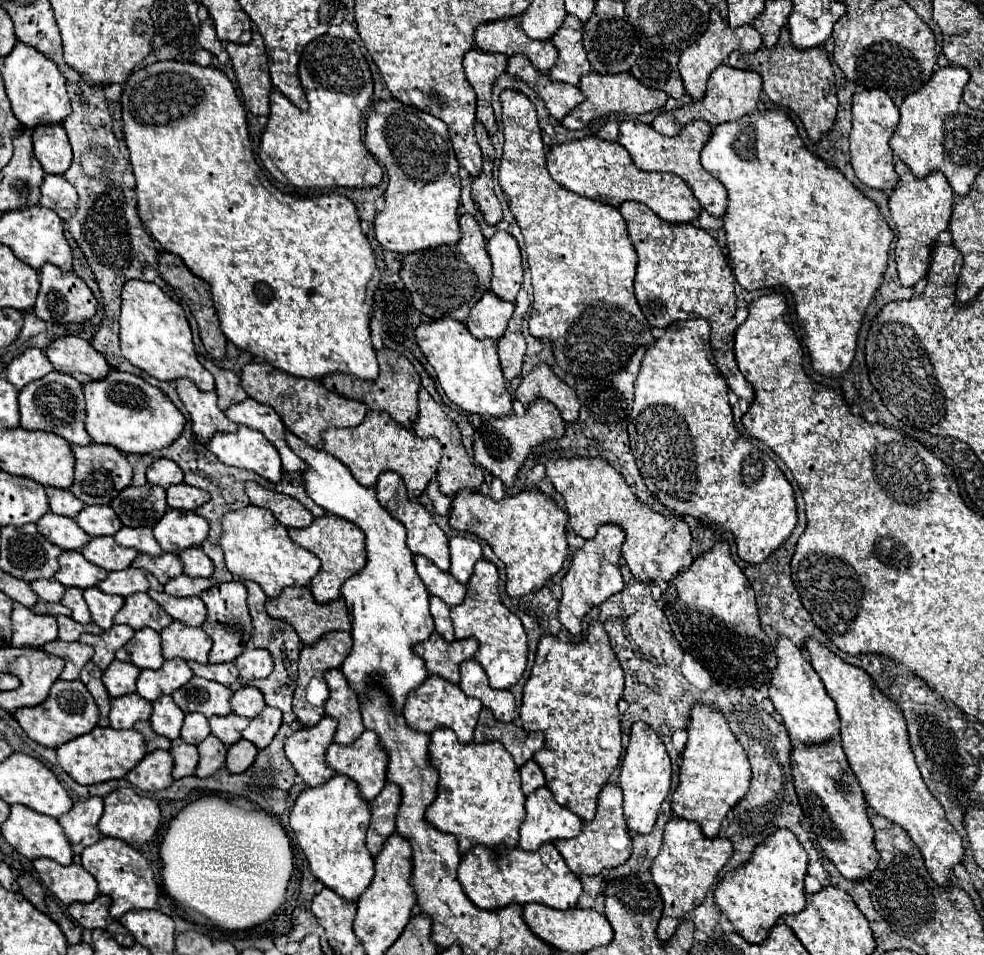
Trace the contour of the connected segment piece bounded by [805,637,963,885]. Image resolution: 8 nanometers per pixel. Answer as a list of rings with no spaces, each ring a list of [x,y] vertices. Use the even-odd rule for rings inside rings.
[[[815,637],[807,639],[805,649],[809,653],[813,669],[817,671],[829,697],[837,705],[837,713],[841,719],[841,745],[845,749],[849,767],[859,779],[867,805],[875,813],[889,817],[891,821],[901,825],[911,835],[925,859],[929,875],[939,885],[951,883],[951,871],[955,863],[961,863],[963,859],[963,843],[959,833],[945,819],[939,801],[935,801],[927,785],[923,785],[921,773],[909,747],[909,735],[899,705],[885,697],[861,667],[845,663]]]

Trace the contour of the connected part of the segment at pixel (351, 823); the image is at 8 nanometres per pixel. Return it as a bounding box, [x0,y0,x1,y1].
[289,775,375,901]

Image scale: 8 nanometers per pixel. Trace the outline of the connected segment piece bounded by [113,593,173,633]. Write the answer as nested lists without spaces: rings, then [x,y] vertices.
[[[135,593],[125,597],[125,605],[115,615],[113,621],[129,625],[135,631],[143,627],[151,627],[159,633],[161,629],[171,625],[173,619],[167,617],[167,613],[163,613],[163,609],[159,609],[159,605],[155,605],[155,601],[151,601],[147,593]]]

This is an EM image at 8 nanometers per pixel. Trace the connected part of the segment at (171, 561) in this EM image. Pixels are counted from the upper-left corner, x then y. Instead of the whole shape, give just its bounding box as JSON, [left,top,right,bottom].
[131,553,183,585]

